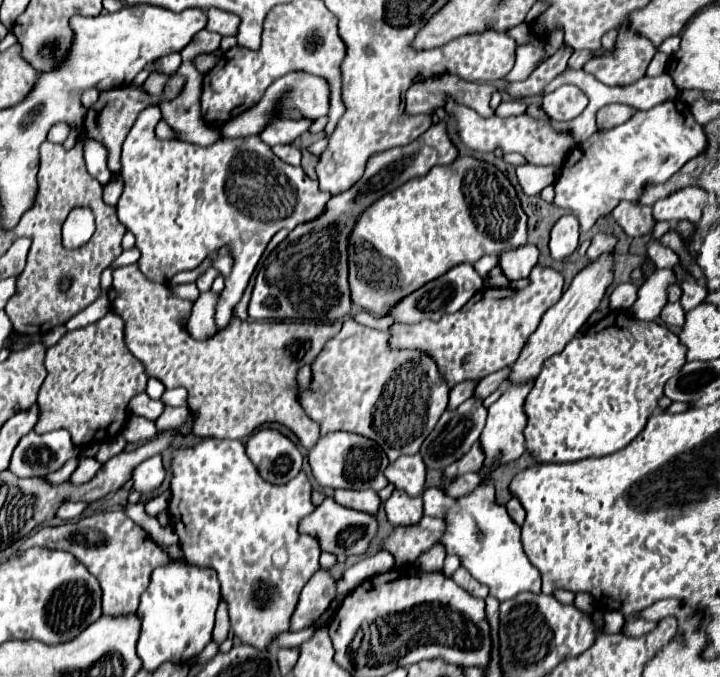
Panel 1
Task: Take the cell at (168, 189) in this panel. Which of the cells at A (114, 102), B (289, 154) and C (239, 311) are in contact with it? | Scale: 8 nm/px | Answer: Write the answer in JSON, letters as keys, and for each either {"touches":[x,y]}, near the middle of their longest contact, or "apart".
{"A":{"touches":[129,131]},"B":{"touches":[283,160]},"C":{"touches":[237,302]}}

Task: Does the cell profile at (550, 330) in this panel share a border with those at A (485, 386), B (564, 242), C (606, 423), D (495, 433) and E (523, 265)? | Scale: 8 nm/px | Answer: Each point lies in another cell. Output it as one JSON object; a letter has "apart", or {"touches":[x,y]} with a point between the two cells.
{"A":{"touches":[509,374]},"B":"apart","C":{"touches":[558,352]},"D":{"touches":[521,381]},"E":"apart"}

